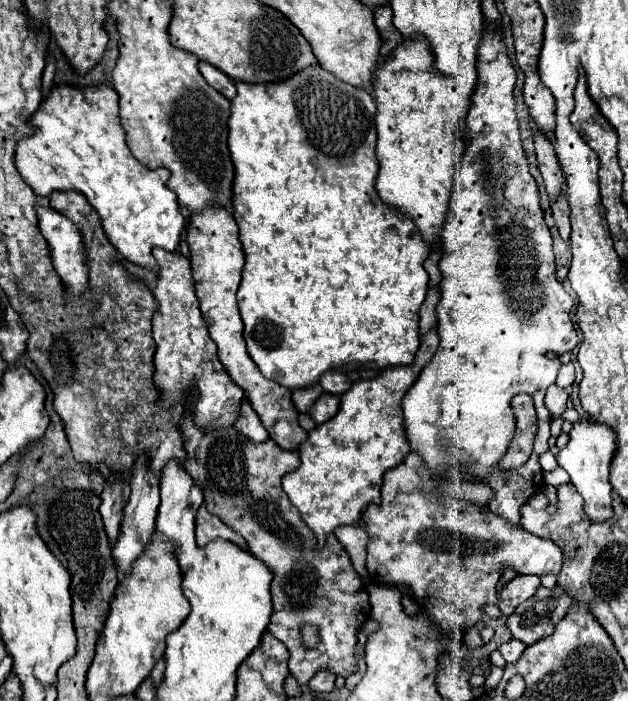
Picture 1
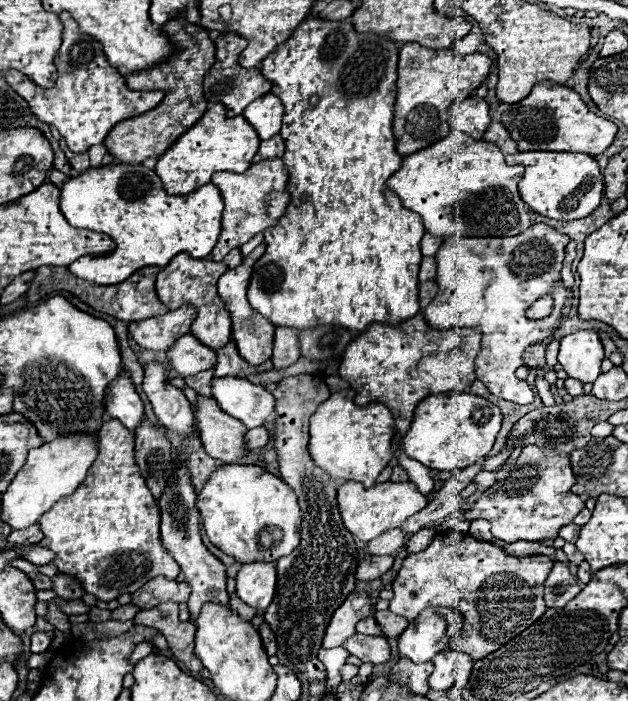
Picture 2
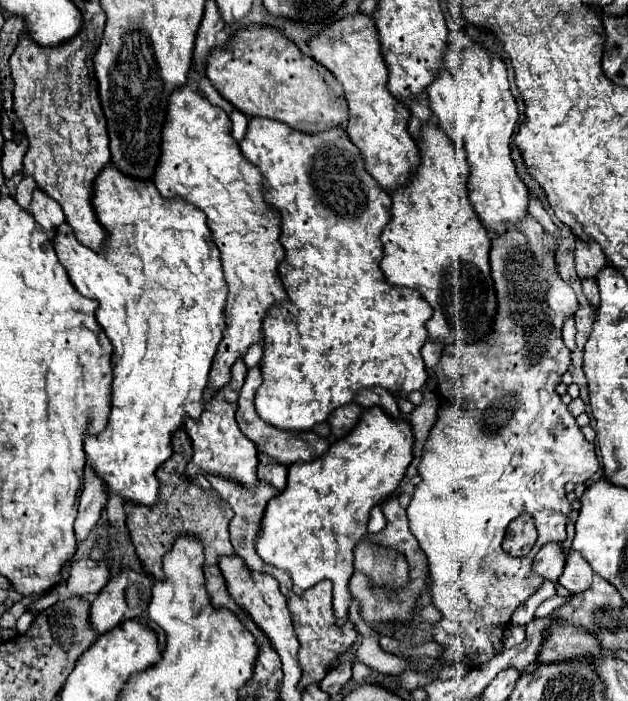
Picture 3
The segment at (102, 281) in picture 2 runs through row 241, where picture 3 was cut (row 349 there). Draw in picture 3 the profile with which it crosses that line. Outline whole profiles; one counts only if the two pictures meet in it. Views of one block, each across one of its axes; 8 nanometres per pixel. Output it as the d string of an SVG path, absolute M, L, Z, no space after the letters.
M106 166L94 184L94 210L98 212L100 224L108 230L102 254L80 244L68 224L62 224L54 238L56 254L76 290L98 302L96 320L114 346L112 412L108 428L102 436L90 436L84 444L84 452L88 466L104 482L108 496L152 508L160 502L156 470L172 456L174 432L184 426L184 418L198 420L204 410L202 394L226 328L228 284L222 272L220 250L206 226L204 212L184 200L162 198L154 184L134 184L134 180L126 180L126 176Z

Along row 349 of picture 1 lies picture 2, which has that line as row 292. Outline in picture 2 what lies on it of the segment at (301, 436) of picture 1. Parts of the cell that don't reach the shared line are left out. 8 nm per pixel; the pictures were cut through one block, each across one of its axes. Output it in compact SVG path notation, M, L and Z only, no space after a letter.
M260 244L250 256L244 258L244 262L238 268L222 274L220 280L218 280L218 296L222 298L222 302L226 304L226 310L230 314L230 320L232 320L232 340L236 344L236 350L238 350L238 354L246 362L252 362L254 366L260 366L262 362L270 360L270 356L272 356L272 342L274 342L274 330L276 330L266 318L262 318L254 308L250 308L250 304L246 300L246 288L248 288L248 282L250 282L252 266L264 252L266 252L266 244Z

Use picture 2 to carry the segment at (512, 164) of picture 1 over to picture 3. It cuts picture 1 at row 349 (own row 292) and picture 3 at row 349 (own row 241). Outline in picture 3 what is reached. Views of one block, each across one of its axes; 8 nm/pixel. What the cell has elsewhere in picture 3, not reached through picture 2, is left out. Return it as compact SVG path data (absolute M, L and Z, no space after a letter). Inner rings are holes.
M530 216L530 220L526 220L526 224L522 224L522 228L518 228L518 232L510 232L510 236L500 236L492 240L492 252L490 252L490 266L492 266L492 276L494 276L494 286L498 290L498 320L494 320L494 328L498 328L498 332L494 332L494 340L486 340L486 344L454 344L450 348L444 348L442 358L438 362L438 366L434 368L436 376L438 376L438 394L450 394L450 398L444 396L444 400L456 400L450 406L442 406L438 410L438 422L434 424L434 428L430 430L430 440L422 452L422 464L420 464L420 476L422 482L416 486L412 502L408 506L408 520L410 520L410 530L416 536L416 540L420 542L420 548L424 550L426 558L428 558L428 570L430 570L430 598L432 604L440 610L442 618L434 624L432 634L434 634L434 642L438 642L444 648L444 654L438 656L438 662L432 664L428 670L424 670L426 676L436 678L438 670L442 666L450 666L450 664L464 664L470 668L476 668L480 664L486 664L488 660L492 660L502 648L502 634L506 630L506 626L512 620L512 614L518 610L518 606L522 602L526 602L544 582L542 576L538 576L532 568L534 556L538 554L538 550L552 542L552 540L566 540L566 524L568 524L568 516L572 512L572 506L566 498L566 482L586 482L590 480L598 466L596 460L596 452L594 452L594 444L590 444L580 428L574 422L574 416L568 412L566 404L562 404L560 396L556 394L556 386L560 384L560 376L566 372L566 368L570 366L570 350L566 348L566 344L562 342L562 322L566 320L566 316L574 314L578 310L578 300L576 294L572 290L572 286L568 286L560 274L556 272L556 262L554 262L554 250L558 248L556 240L544 232L544 228ZM522 514L530 514L536 522L538 528L538 540L534 544L534 550L528 556L522 558L514 558L510 554L504 552L502 548L502 540L506 536L506 530L510 526L512 520L516 520Z

